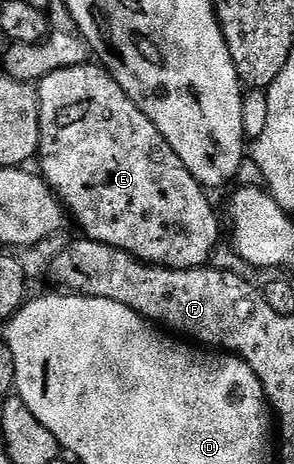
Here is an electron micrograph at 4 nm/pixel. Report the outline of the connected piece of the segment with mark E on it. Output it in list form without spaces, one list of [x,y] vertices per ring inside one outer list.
[[[99,64],[65,67],[40,79],[37,82],[37,89],[39,92],[37,162],[43,165],[41,176],[47,181],[48,186],[59,195],[59,200],[63,203],[66,213],[70,217],[71,214],[75,217],[76,224],[83,229],[80,231],[95,242],[109,244],[113,248],[129,252],[133,257],[152,266],[168,266],[174,270],[192,270],[198,266],[208,265],[211,262],[211,254],[221,242],[219,218],[215,215],[214,204],[207,199],[208,191],[193,176],[193,172],[189,172],[189,168],[185,168],[185,164],[181,164],[181,156],[177,156],[177,152],[173,152],[173,148],[169,148],[169,140],[165,140],[165,136],[161,136],[161,132],[157,132],[157,124],[153,124],[153,120],[149,120],[149,116],[145,116],[145,112],[141,112],[135,107],[133,100],[129,100],[129,96],[121,88],[121,84],[117,84],[117,80],[113,80],[110,72],[104,70]]]

